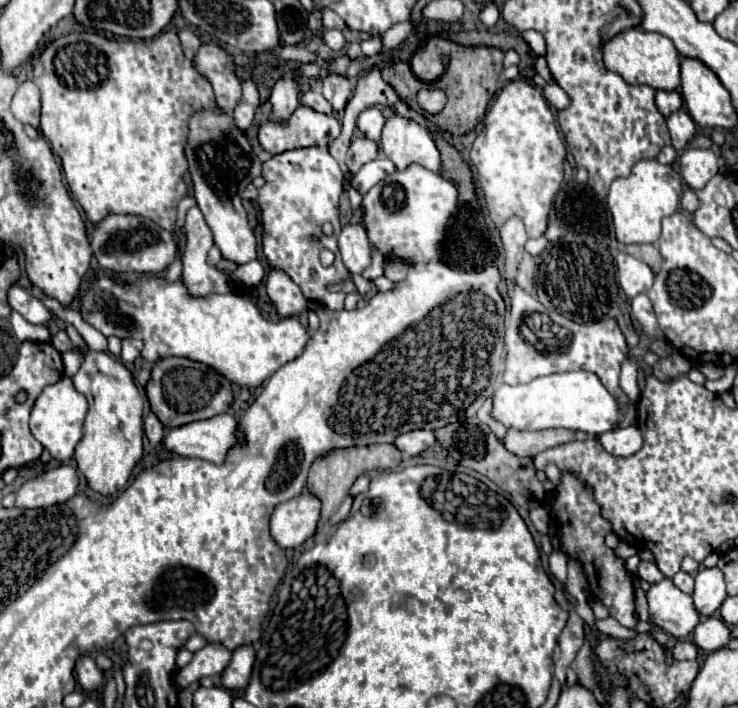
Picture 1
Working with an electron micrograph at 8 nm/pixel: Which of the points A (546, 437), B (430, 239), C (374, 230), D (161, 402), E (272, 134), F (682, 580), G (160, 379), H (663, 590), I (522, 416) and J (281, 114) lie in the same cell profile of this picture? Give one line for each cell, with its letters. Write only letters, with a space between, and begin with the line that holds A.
A
B C
D G
E
F
H
I
J

